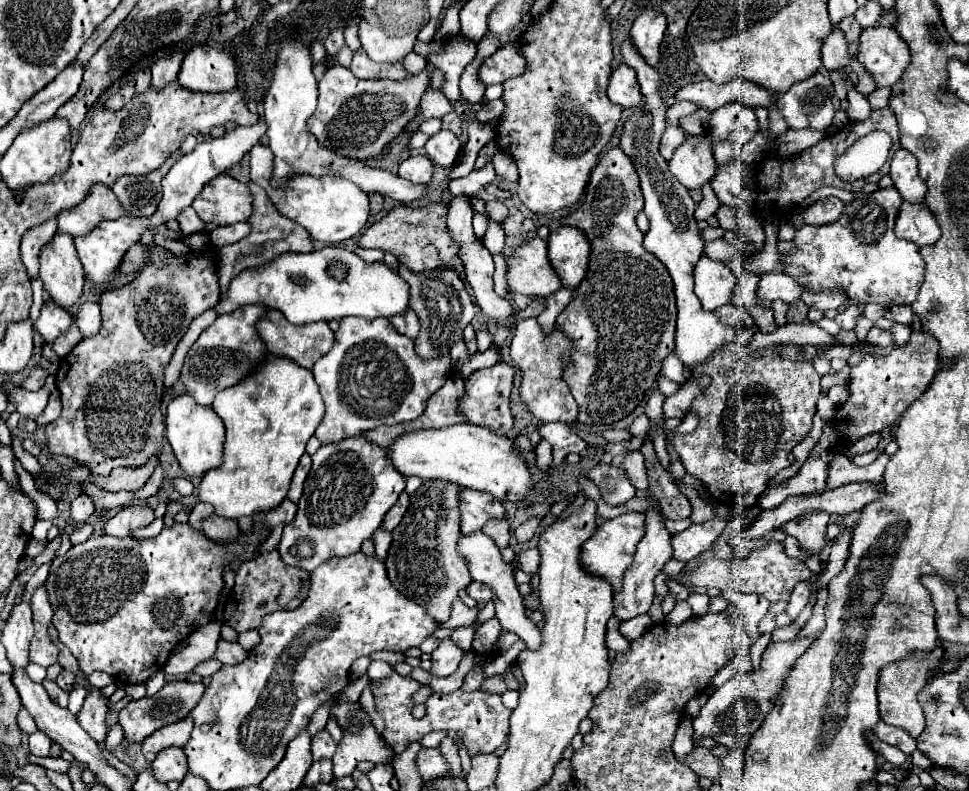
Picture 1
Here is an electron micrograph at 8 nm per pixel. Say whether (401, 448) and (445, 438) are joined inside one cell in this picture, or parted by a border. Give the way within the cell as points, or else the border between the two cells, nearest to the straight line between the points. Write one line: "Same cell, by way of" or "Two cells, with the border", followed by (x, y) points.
Same cell, by way of (423, 447)

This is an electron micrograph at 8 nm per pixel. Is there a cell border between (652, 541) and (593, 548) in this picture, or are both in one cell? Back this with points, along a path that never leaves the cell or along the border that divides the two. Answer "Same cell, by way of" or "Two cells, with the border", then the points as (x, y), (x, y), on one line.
Two cells, with the border (613, 594), (619, 593), (622, 590), (624, 575), (632, 566), (638, 543), (644, 536), (644, 513)

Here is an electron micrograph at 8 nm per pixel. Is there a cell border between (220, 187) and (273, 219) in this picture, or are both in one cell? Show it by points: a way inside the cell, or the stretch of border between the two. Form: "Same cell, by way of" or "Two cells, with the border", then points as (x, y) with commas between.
Two cells, with the border (247, 184), (248, 189), (252, 194), (253, 207), (253, 211), (250, 215), (249, 220)

